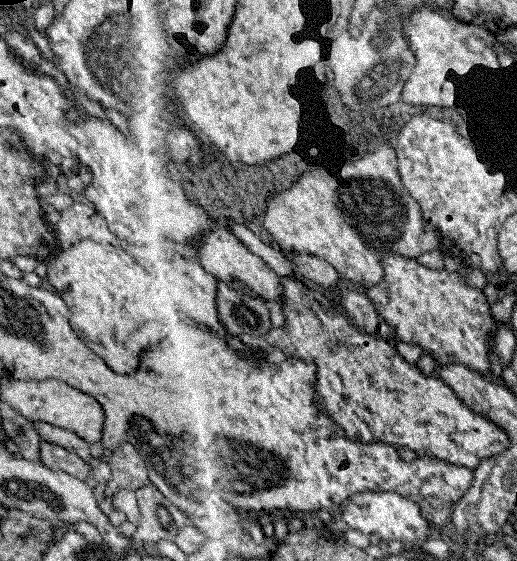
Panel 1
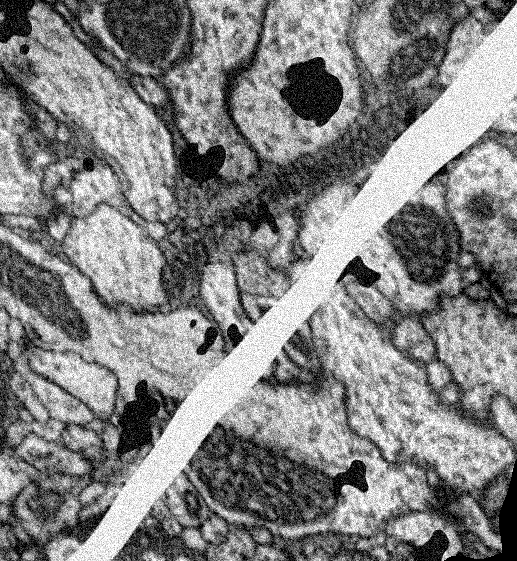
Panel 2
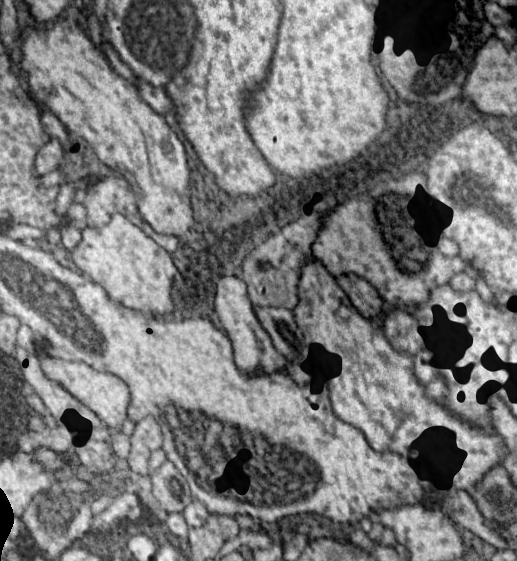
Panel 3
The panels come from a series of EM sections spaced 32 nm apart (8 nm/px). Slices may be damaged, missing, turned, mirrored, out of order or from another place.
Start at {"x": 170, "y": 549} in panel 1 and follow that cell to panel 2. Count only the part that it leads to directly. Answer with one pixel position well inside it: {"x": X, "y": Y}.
{"x": 192, "y": 538}

